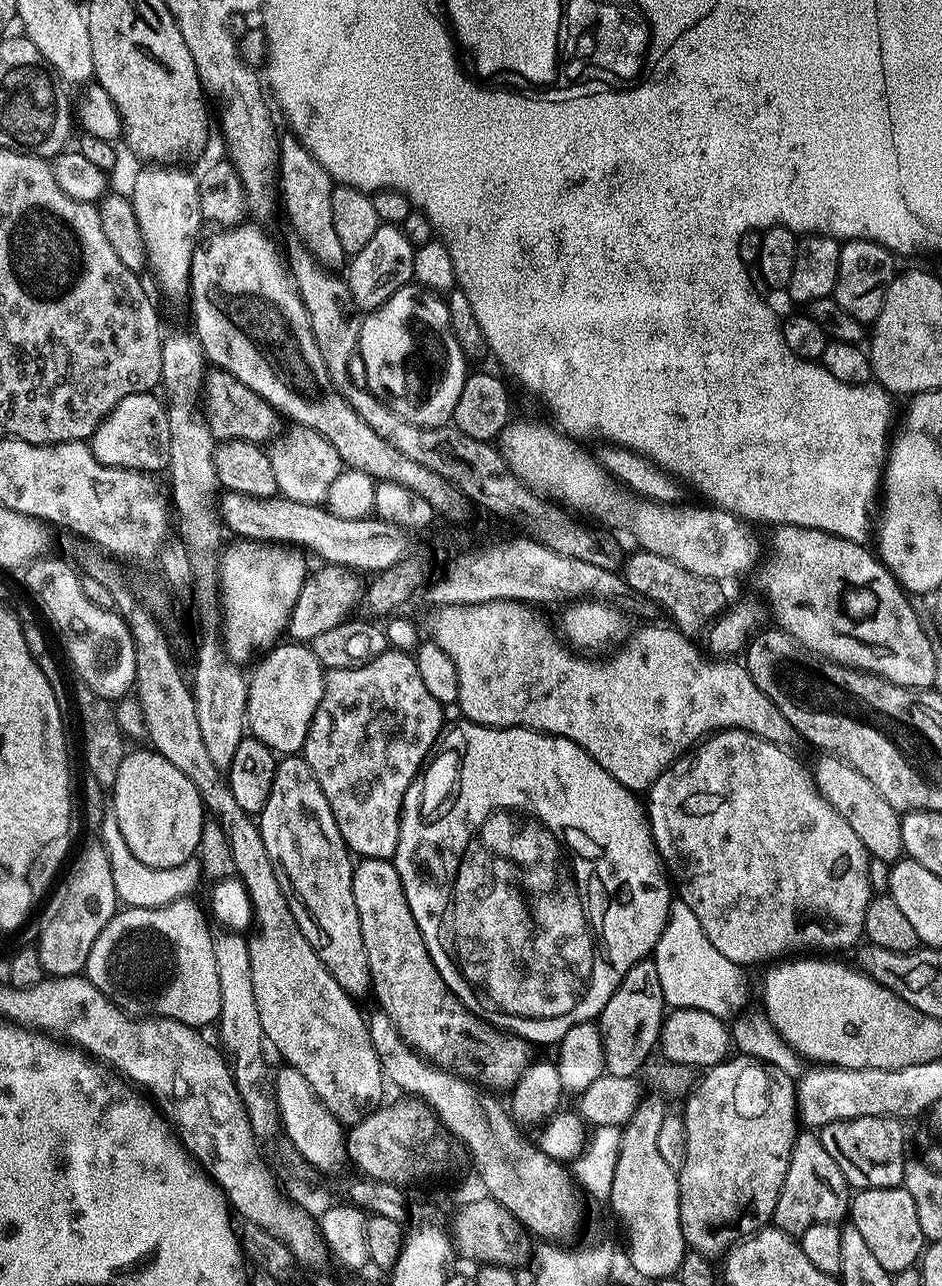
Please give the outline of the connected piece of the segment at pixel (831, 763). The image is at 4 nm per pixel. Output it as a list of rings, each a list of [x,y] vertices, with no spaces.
[[[828,754],[814,767],[816,784],[820,792],[830,803],[850,822],[850,830],[858,834],[862,846],[867,850],[869,857],[874,860],[886,862],[889,866],[896,863],[904,856],[904,843],[902,842],[902,826],[900,825],[901,813],[897,812],[878,790],[874,790],[874,782],[870,778],[862,778],[858,770],[854,770],[849,764],[837,760],[835,756]]]

